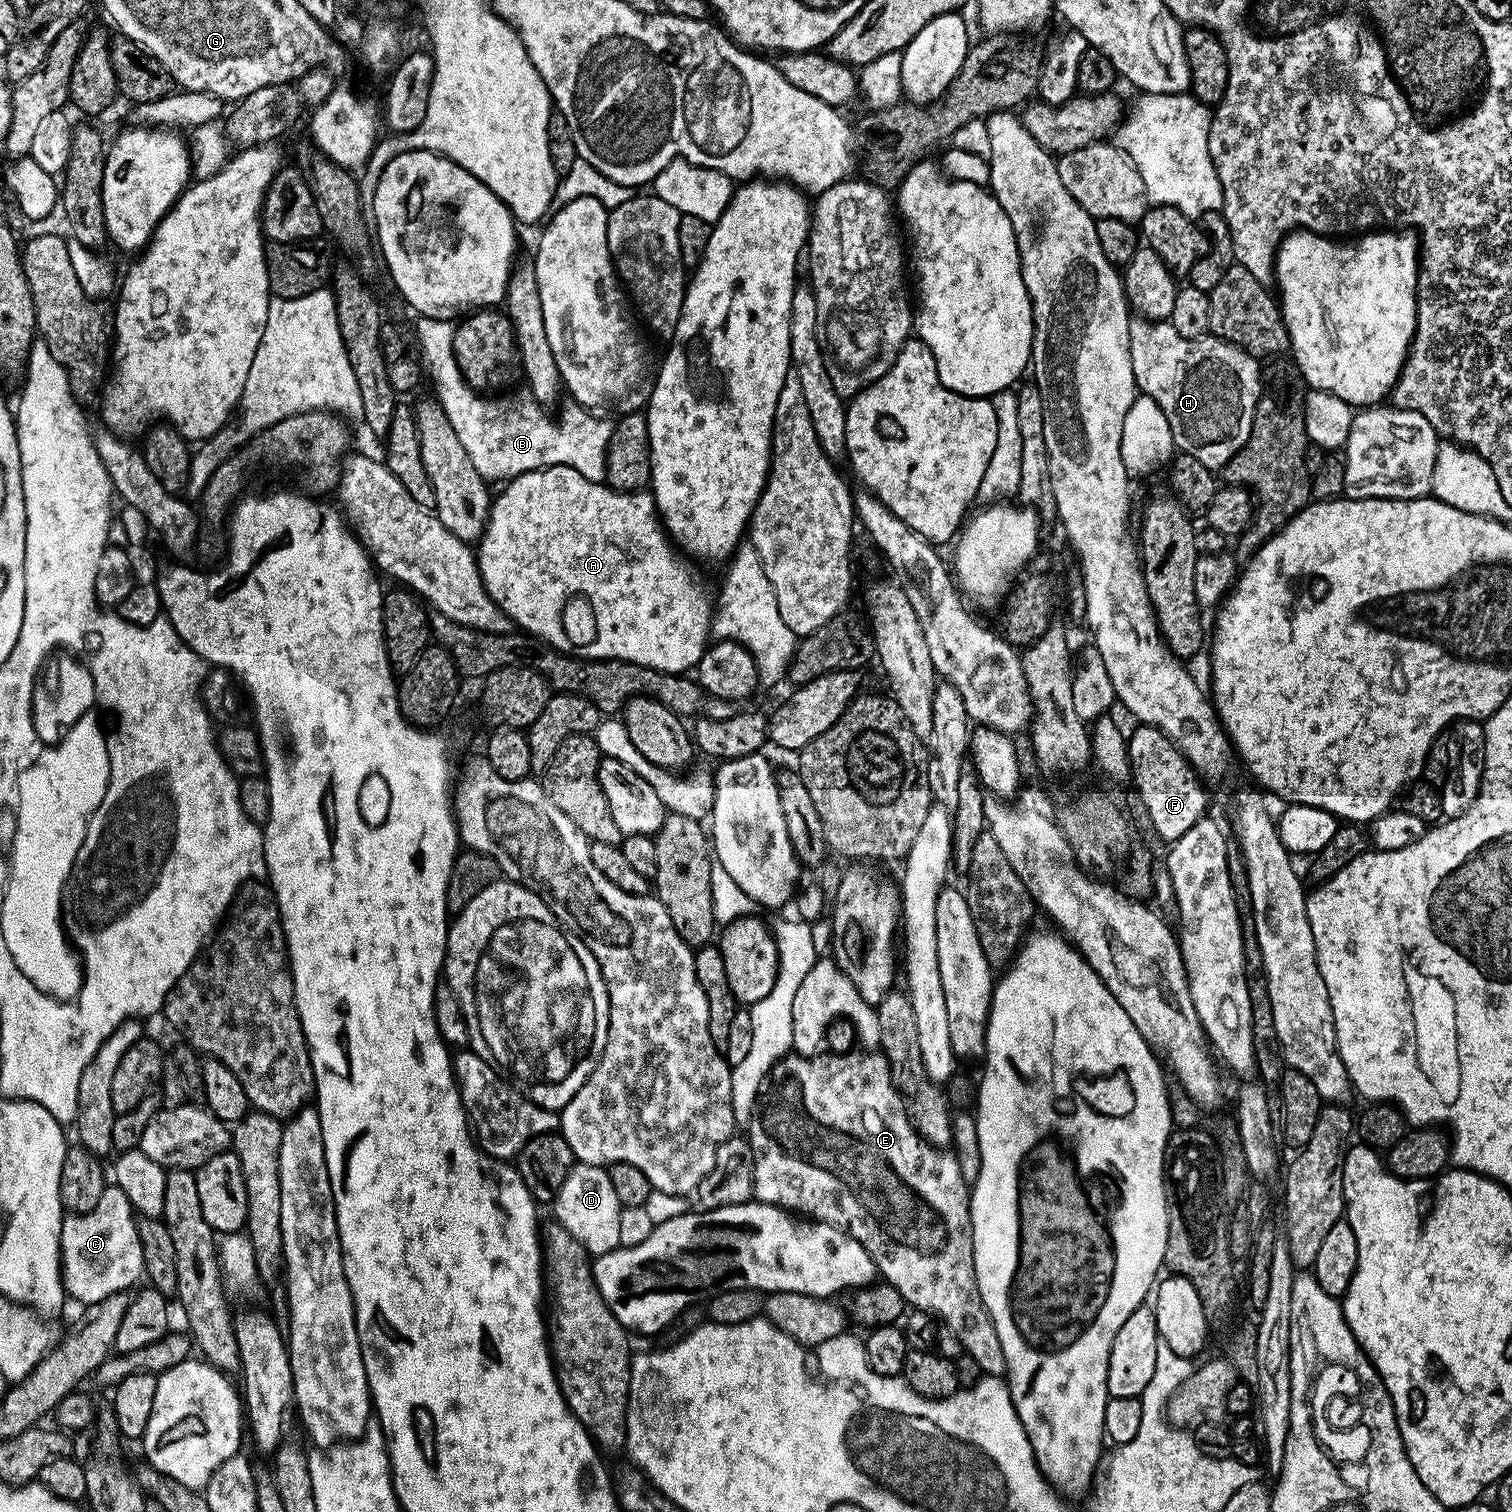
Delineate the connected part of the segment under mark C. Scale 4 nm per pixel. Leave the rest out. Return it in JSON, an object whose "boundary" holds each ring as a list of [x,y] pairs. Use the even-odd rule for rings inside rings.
{"boundary":[[[115,1186],[105,1187],[102,1198],[98,1198],[98,1206],[94,1210],[79,1214],[65,1215],[60,1230],[60,1273],[64,1279],[64,1291],[80,1303],[87,1306],[94,1302],[102,1302],[102,1298],[110,1298],[115,1292],[129,1291],[136,1279],[144,1276],[142,1262],[142,1242],[138,1238],[137,1213],[126,1194]]]}

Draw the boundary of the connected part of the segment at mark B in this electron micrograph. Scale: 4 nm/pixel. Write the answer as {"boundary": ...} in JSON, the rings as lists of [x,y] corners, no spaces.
{"boundary":[[[420,316],[416,324],[416,340],[420,343],[419,355],[422,357],[423,367],[432,374],[432,380],[436,383],[435,399],[442,406],[446,418],[450,418],[450,426],[458,433],[458,438],[462,442],[462,447],[466,449],[466,454],[470,454],[470,459],[474,462],[474,467],[478,469],[478,474],[489,482],[507,482],[516,476],[521,476],[527,472],[533,472],[539,468],[549,468],[550,466],[570,466],[582,474],[582,478],[590,478],[590,482],[601,483],[606,474],[606,458],[610,434],[612,433],[613,421],[603,420],[603,415],[587,408],[581,408],[575,402],[568,402],[568,405],[560,412],[560,421],[551,420],[547,416],[545,409],[531,398],[525,400],[487,400],[487,395],[478,394],[477,389],[471,388],[460,372],[460,367],[454,355],[454,334],[456,333],[453,321],[435,320],[429,316]]]}

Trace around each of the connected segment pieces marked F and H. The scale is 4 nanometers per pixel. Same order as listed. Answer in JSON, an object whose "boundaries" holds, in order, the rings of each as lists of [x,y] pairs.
{"boundaries":[[[[1148,724],[1136,726],[1127,737],[1130,781],[1140,795],[1140,804],[1148,815],[1148,824],[1165,842],[1182,838],[1194,822],[1205,819],[1208,792],[1205,781],[1196,775],[1188,759],[1158,729]]],[[[1132,318],[1129,319],[1128,325],[1130,326],[1130,362],[1134,366],[1136,387],[1143,395],[1154,398],[1154,402],[1158,402],[1158,406],[1162,406],[1162,414],[1166,414],[1166,422],[1170,422],[1170,434],[1172,435],[1173,445],[1183,455],[1198,458],[1198,462],[1202,462],[1202,466],[1213,470],[1223,469],[1224,465],[1230,462],[1230,458],[1234,458],[1234,454],[1238,454],[1238,450],[1242,450],[1242,446],[1246,446],[1246,442],[1250,438],[1250,430],[1254,426],[1254,414],[1258,406],[1258,398],[1262,391],[1261,361],[1257,357],[1251,356],[1248,352],[1235,348],[1233,344],[1227,344],[1225,340],[1217,340],[1211,334],[1200,336],[1196,340],[1182,338],[1182,334],[1178,334],[1178,330],[1174,330],[1174,326],[1168,320],[1153,322],[1143,318]]]]}

